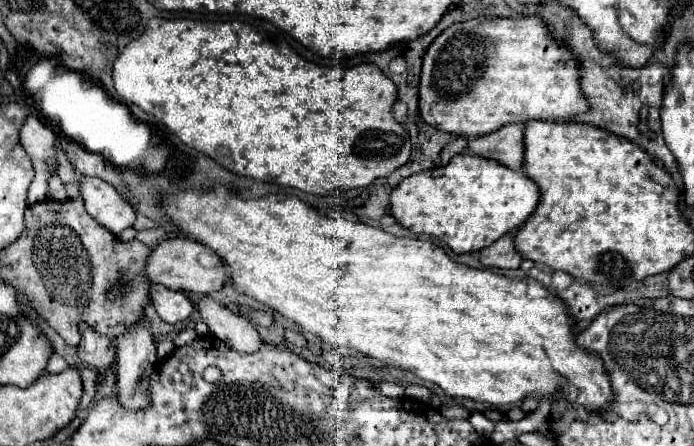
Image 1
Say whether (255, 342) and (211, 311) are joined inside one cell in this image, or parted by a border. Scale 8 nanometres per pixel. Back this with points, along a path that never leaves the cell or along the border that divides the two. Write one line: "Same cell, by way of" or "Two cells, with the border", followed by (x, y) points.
Same cell, by way of (233, 329)

